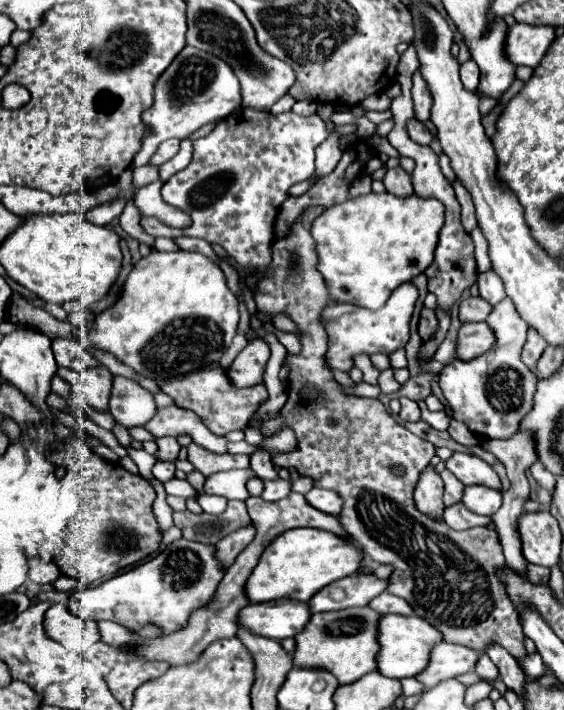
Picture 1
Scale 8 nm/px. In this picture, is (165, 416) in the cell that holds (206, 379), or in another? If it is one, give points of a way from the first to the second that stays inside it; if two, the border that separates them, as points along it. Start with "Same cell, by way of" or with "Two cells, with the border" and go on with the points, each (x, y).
Two cells, with the border (173, 404), (199, 415), (201, 422), (214, 435), (226, 436)

